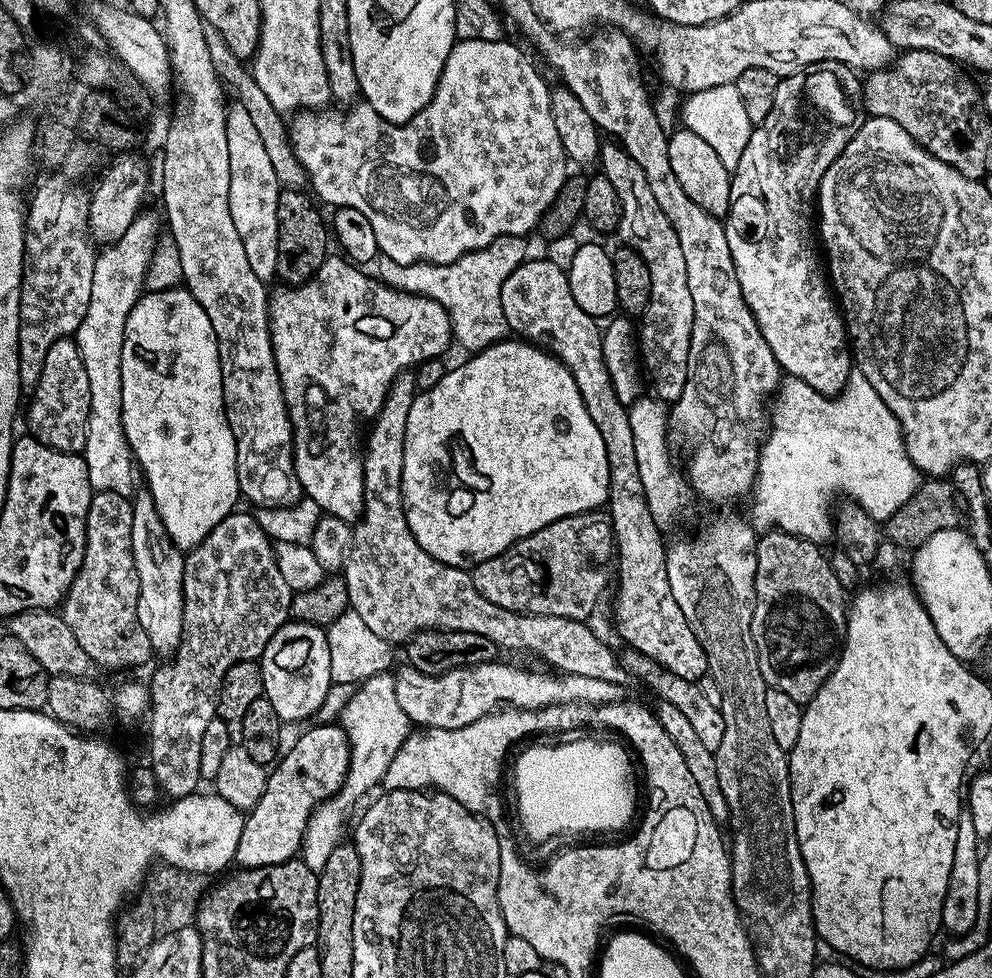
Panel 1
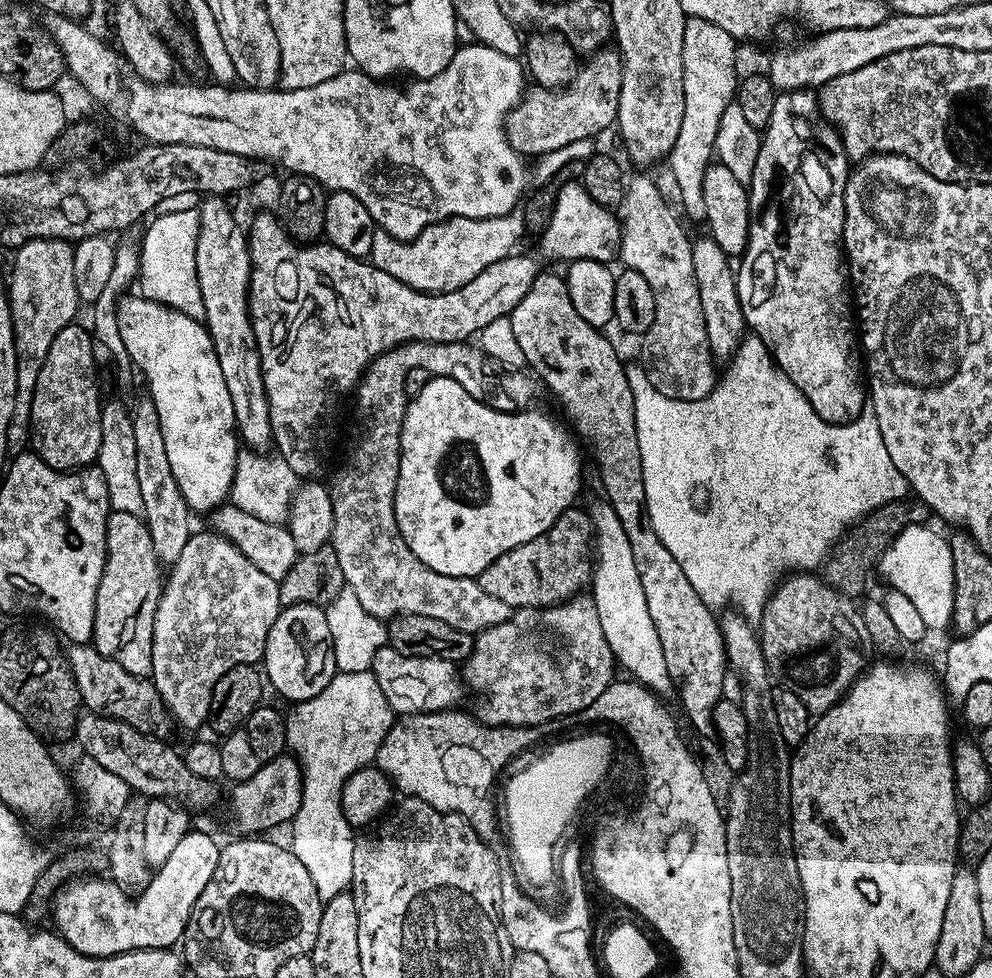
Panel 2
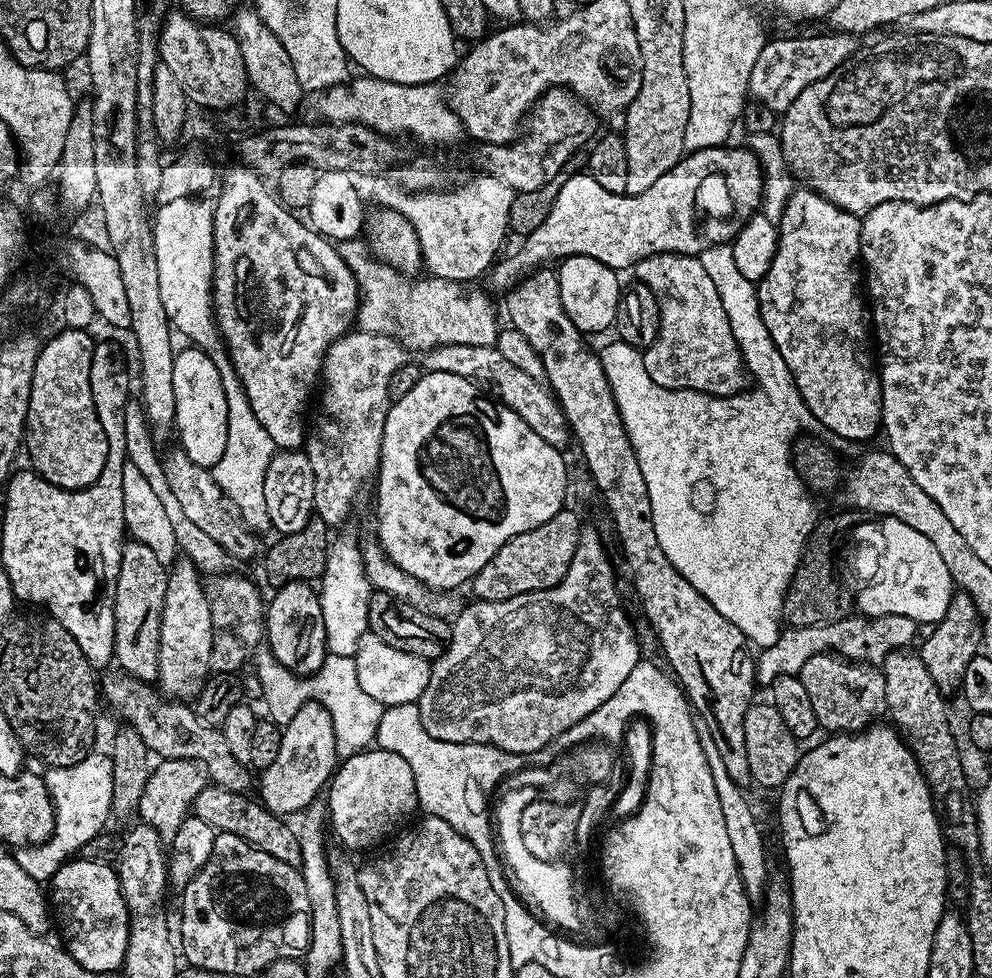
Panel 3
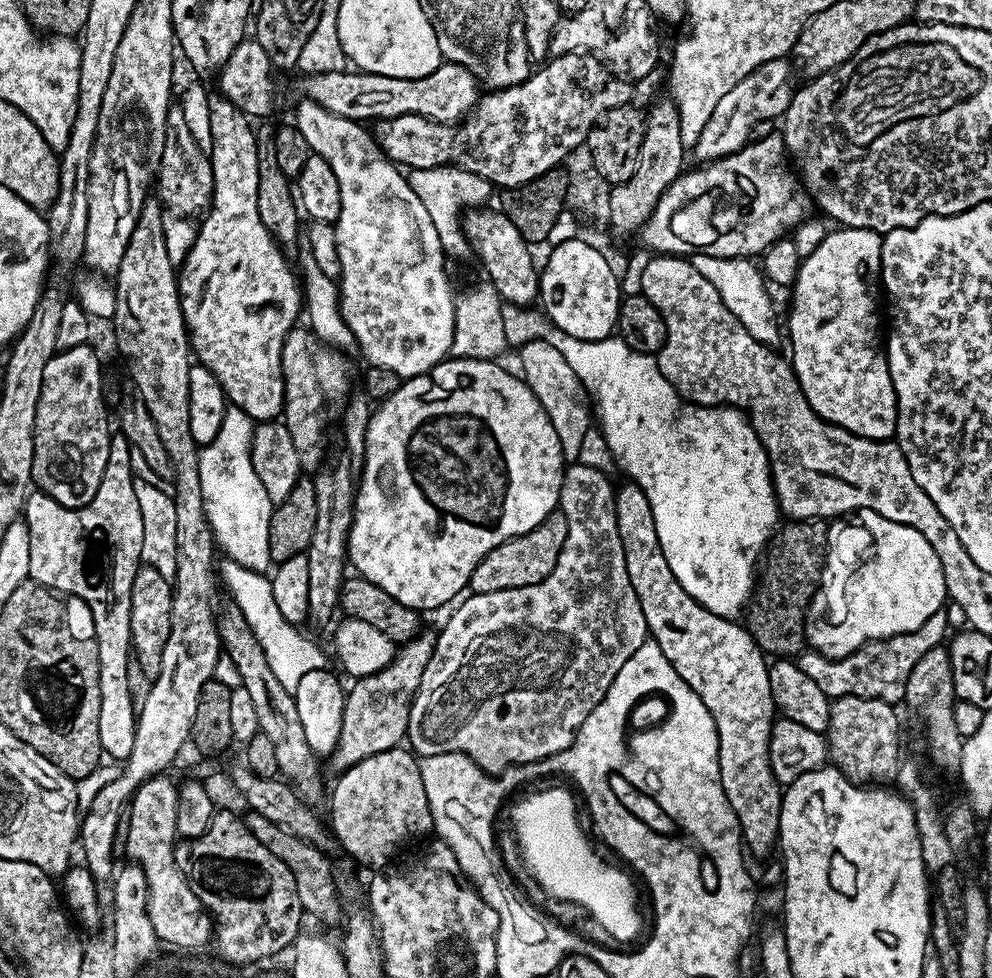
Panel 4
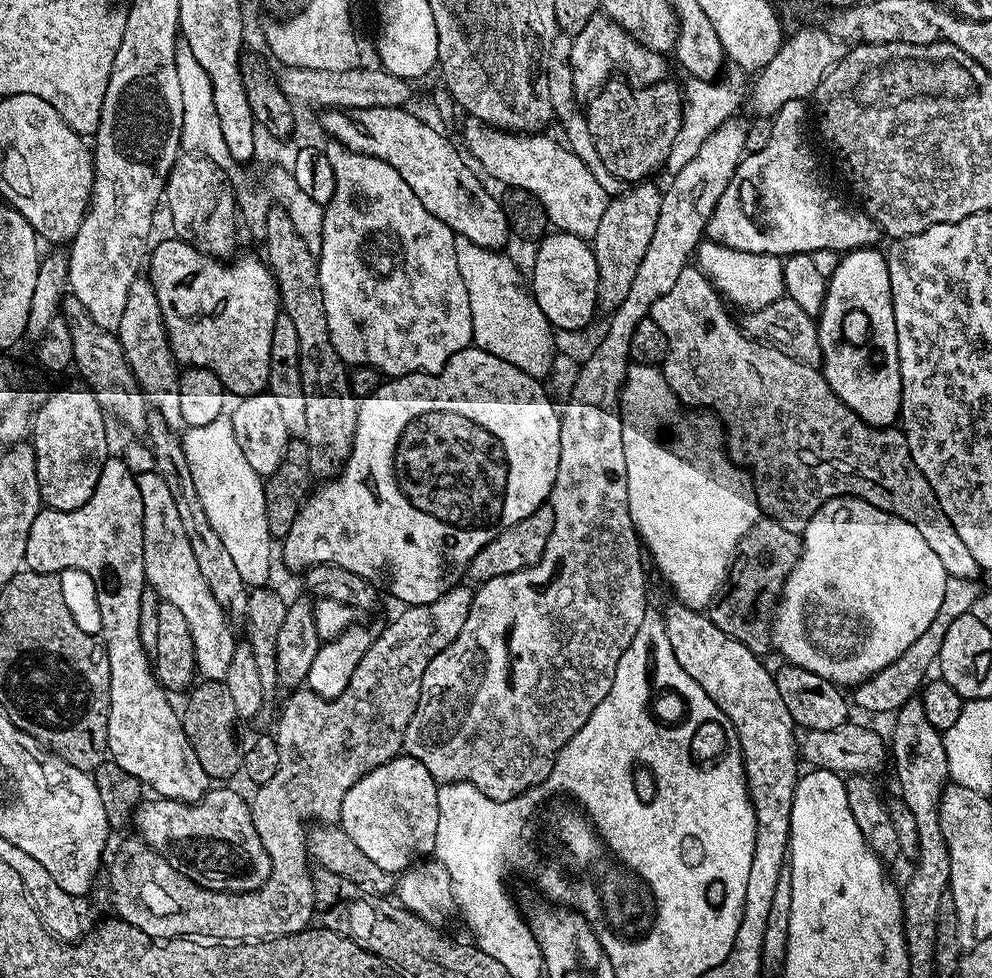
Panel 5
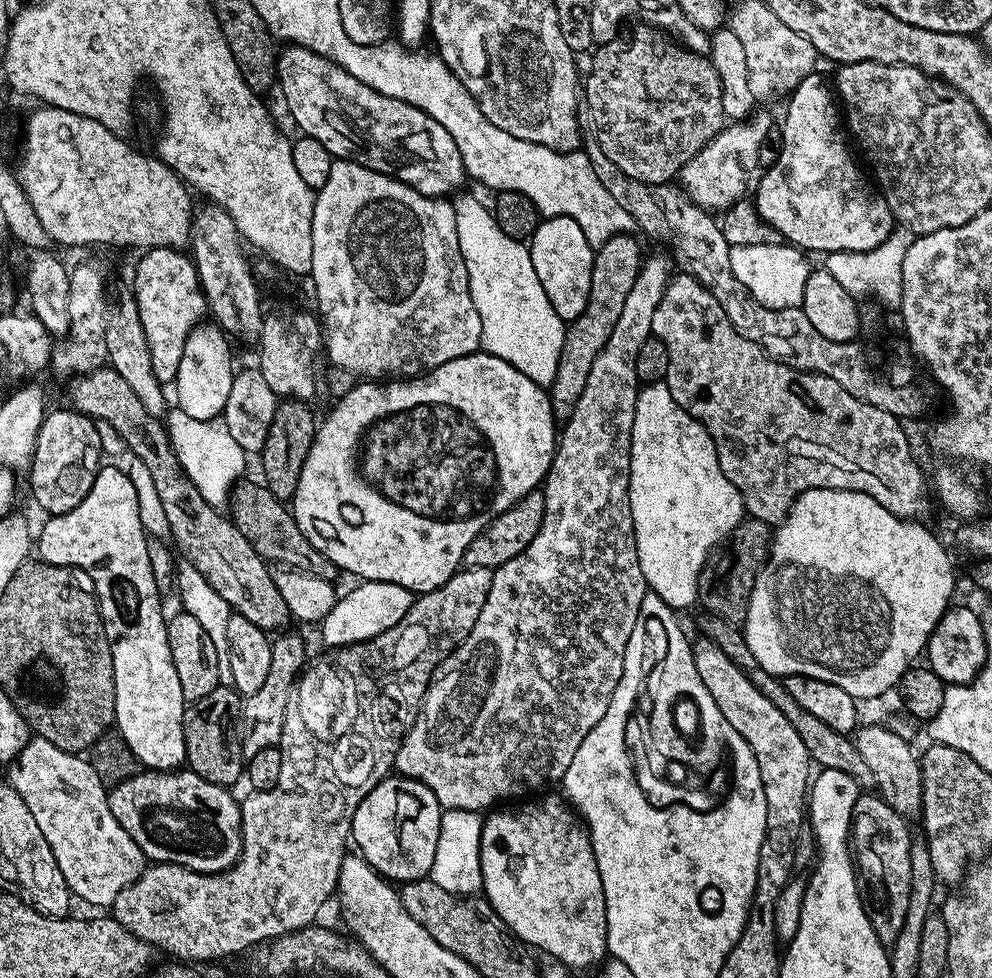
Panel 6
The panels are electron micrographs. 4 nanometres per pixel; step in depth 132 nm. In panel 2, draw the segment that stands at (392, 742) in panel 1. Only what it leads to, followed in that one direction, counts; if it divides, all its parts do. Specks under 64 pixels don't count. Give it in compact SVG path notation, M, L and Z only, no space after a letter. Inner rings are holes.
M371 671L360 672L354 676L348 693L340 704L332 700L327 704L325 697L319 695L295 705L296 713L287 717L287 747L291 755L300 761L300 771L304 774L304 793L295 816L290 821L292 828L292 853L306 866L318 890L321 901L328 901L342 894L352 882L354 870L354 829L344 816L340 805L344 783L352 772L365 767L378 754L386 734L394 723L394 713L382 686L373 678ZM328 708L336 712L340 708L340 729L336 736L328 732L324 725L324 715Z

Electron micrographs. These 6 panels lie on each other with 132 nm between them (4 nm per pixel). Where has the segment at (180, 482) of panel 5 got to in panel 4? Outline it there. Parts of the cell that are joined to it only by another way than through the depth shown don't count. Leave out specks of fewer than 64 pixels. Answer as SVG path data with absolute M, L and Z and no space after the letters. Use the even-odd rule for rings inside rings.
M235 606L221 613L217 621L220 632L220 641L225 652L234 662L238 674L242 677L241 687L249 691L253 699L254 710L257 711L260 732L266 734L271 741L281 777L295 789L308 808L320 810L327 805L328 788L324 786L319 759L307 745L306 734L303 733L302 722L298 719L298 708L295 695L285 690L274 672L270 670L270 664L262 653L261 644L253 637L252 631L245 621L245 616Z

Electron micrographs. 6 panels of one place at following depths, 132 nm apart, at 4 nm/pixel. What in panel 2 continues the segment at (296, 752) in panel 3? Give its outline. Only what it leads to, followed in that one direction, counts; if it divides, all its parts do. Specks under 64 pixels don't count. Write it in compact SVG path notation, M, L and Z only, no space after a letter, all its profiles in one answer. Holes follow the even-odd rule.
M283 754L273 761L261 763L260 769L248 780L241 780L232 792L232 816L244 834L264 834L267 828L276 828L279 824L287 825L295 816L298 806L302 802L304 793L304 774L300 771L300 761L291 754Z

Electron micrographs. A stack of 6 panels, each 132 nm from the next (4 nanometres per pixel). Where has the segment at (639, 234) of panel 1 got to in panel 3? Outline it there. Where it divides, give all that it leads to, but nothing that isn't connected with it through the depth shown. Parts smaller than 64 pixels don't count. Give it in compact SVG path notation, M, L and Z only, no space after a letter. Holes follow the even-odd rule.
M663 252L657 256L648 256L644 260L639 260L634 266L635 272L635 279L648 287L654 294L654 298L658 302L658 310L660 311L660 329L658 330L658 334L654 338L652 345L643 349L646 370L650 374L650 378L654 378L654 382L658 382L658 386L689 388L695 392L704 392L708 396L735 396L736 393L745 391L750 384L750 372L745 365L744 355L740 352L738 333L730 330L730 318L726 318L726 309L722 306L722 298L718 298L718 289L715 288L714 282L710 282L710 274L706 274L706 270L702 270L702 262L699 258L683 256L677 252Z

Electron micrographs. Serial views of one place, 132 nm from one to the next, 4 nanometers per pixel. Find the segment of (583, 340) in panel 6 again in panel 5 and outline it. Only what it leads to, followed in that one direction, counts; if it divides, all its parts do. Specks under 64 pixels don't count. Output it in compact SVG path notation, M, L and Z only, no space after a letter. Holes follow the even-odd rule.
M636 182L620 196L609 199L606 214L602 214L598 230L590 237L592 253L598 266L596 307L601 313L616 312L618 306L626 302L626 294L630 294L634 274L638 274L638 266L642 266L642 258L646 255L646 246L650 246L650 238L654 238L661 195L661 189L656 189L652 182Z

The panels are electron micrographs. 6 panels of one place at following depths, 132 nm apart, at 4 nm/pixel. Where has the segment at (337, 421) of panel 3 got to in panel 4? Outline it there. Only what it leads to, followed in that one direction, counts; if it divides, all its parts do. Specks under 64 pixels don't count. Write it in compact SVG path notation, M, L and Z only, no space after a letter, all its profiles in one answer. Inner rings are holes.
M304 326L292 328L284 339L282 346L282 378L284 379L282 422L286 426L286 430L290 430L294 450L298 450L300 467L308 474L315 473L326 460L326 457L324 458L324 431L328 428L328 416L324 413L324 407L327 404L343 405L350 392L350 387L348 388L348 364L344 358L346 356L343 351L324 344L315 333Z

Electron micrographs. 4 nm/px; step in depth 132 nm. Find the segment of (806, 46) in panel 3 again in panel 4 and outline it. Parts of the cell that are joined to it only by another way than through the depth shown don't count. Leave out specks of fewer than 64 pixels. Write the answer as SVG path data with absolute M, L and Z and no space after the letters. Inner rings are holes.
M784 58L766 62L758 66L758 70L742 78L738 86L734 86L727 94L722 94L718 106L714 106L714 114L710 114L710 122L706 122L702 134L698 136L694 149L694 155L700 159L697 161L721 160L723 156L742 150L745 144L749 143L754 126L758 126L758 122L783 117L794 91L794 84L791 84L792 68L788 62Z

